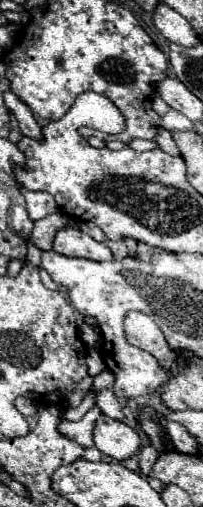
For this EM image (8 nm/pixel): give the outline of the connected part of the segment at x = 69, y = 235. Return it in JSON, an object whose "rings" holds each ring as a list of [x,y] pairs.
{"rings":[[[79,228],[59,230],[53,242],[53,250],[57,254],[71,256],[71,258],[87,258],[87,260],[97,260],[97,262],[113,260],[113,252],[105,244],[93,240],[89,234],[81,232]]]}

